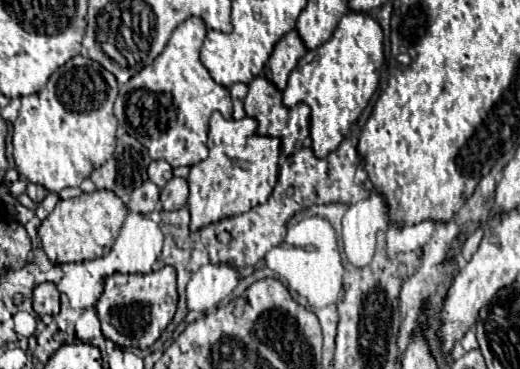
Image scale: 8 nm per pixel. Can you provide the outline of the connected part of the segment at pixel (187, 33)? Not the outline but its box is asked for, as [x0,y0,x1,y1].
[115,18,231,168]

